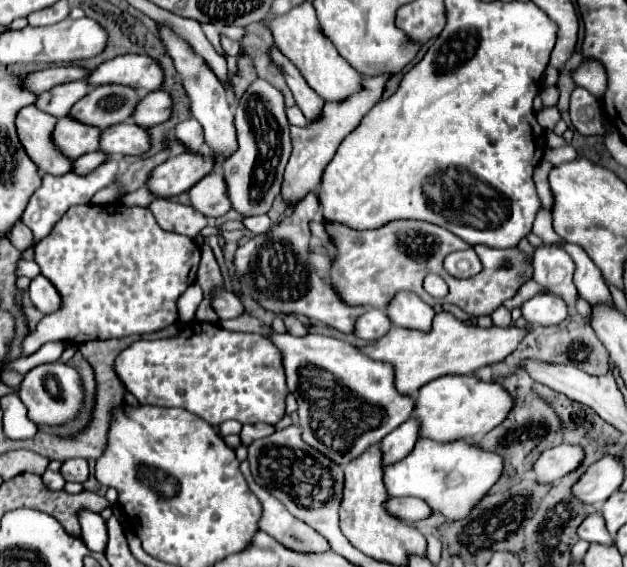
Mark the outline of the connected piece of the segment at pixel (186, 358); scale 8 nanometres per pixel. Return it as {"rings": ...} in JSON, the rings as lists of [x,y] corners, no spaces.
{"rings":[[[188,322],[182,326],[180,336],[166,340],[138,340],[128,346],[114,364],[126,390],[130,390],[140,404],[184,408],[212,426],[224,420],[238,420],[242,424],[276,424],[284,416],[284,400],[288,394],[286,378],[282,374],[280,350],[262,334],[230,332],[218,324]]]}

